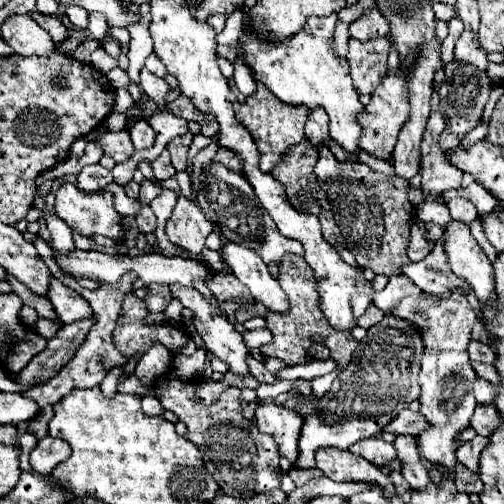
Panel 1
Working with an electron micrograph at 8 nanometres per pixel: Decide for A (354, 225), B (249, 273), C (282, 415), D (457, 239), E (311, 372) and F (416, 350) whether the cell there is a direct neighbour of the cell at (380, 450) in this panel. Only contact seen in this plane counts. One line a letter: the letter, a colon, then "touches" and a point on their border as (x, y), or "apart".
A: apart
B: apart
C: apart
D: apart
E: apart
F: touches (362, 439)

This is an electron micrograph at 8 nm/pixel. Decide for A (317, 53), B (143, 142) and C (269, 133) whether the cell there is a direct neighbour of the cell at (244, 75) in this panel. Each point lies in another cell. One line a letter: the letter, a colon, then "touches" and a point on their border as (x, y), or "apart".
A: touches (247, 63)
B: apart
C: touches (255, 91)

